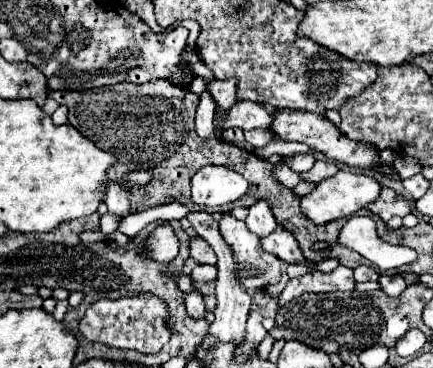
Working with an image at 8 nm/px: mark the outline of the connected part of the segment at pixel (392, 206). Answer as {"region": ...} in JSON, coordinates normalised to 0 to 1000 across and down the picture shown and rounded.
{"region":[[[885,511],[880,516],[880,533],[848,560],[866,587],[875,587],[885,603],[903,598],[908,587],[940,587],[949,576],[949,554],[945,543],[935,543],[926,527],[898,516],[898,511]]]}

